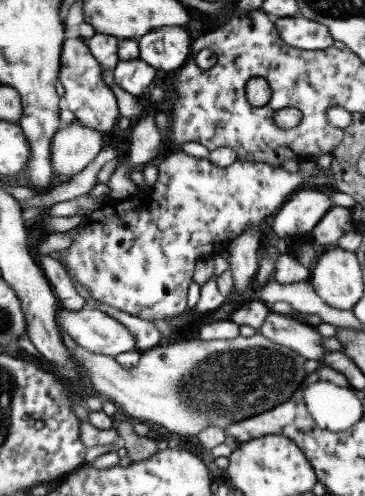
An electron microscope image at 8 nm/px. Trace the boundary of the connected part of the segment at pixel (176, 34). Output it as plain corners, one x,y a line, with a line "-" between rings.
160,27
138,40
140,58
160,71
180,69
193,53
194,41
184,27

